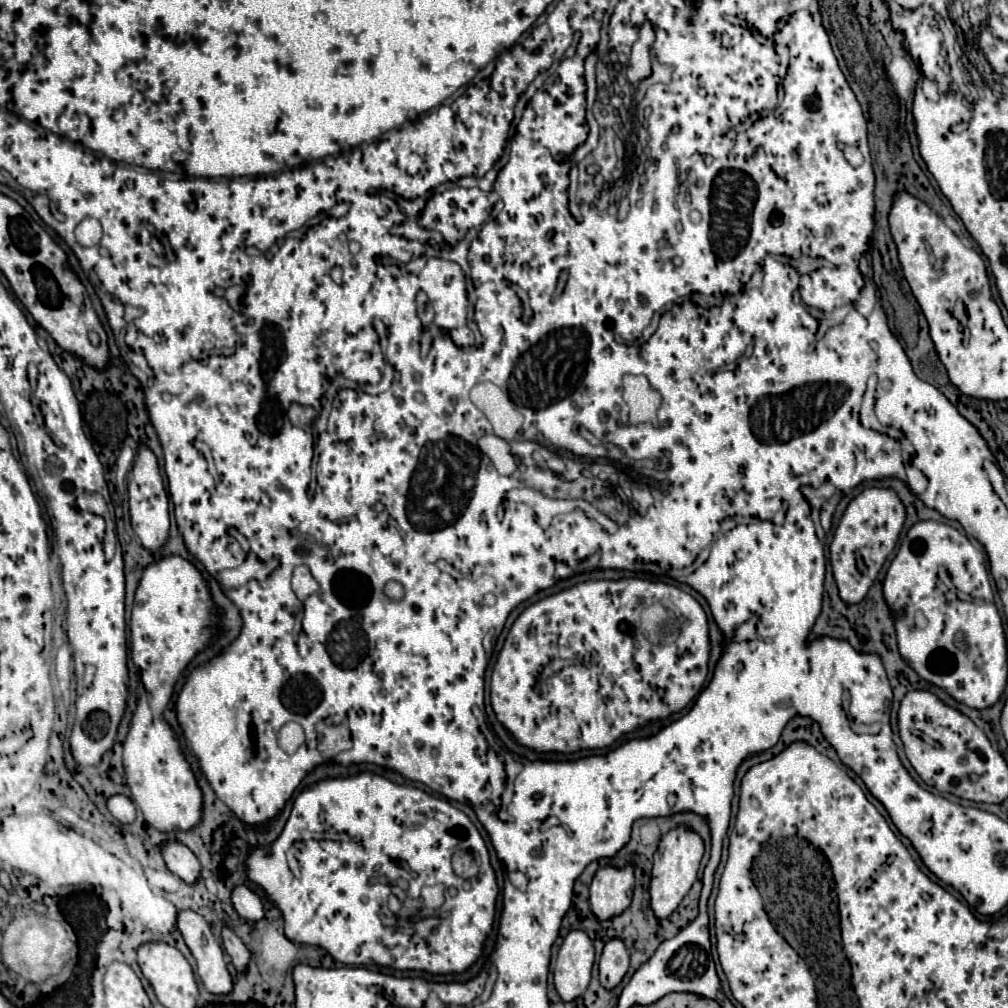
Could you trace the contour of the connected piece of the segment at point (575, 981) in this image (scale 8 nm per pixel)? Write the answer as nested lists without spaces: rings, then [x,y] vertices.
[[[571,931],[559,949],[553,971],[555,989],[563,1001],[575,1001],[587,991],[593,963],[595,949],[587,933]]]

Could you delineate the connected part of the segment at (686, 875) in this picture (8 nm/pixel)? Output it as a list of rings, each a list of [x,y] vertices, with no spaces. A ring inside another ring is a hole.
[[[685,827],[669,831],[659,841],[659,847],[653,857],[653,879],[651,879],[651,889],[649,889],[649,893],[651,893],[649,903],[651,903],[651,909],[657,919],[669,917],[679,907],[683,897],[689,893],[693,881],[697,879],[697,869],[699,869],[703,851],[705,851],[705,847],[703,847],[701,837],[687,831]]]

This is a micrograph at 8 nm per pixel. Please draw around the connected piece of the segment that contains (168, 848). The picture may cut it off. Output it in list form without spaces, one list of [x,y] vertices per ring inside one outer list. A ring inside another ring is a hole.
[[[165,843],[163,847],[163,859],[167,863],[167,869],[181,877],[185,883],[197,883],[201,877],[201,863],[193,855],[191,849],[187,849],[181,843]]]

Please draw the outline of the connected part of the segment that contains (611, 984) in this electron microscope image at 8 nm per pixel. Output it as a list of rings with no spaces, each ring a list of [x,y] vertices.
[[[611,939],[599,961],[599,979],[605,989],[615,989],[629,969],[629,951],[621,939]]]

